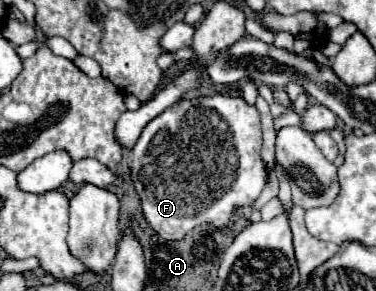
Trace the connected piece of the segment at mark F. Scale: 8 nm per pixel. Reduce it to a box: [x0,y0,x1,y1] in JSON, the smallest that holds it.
[132,93,268,241]

